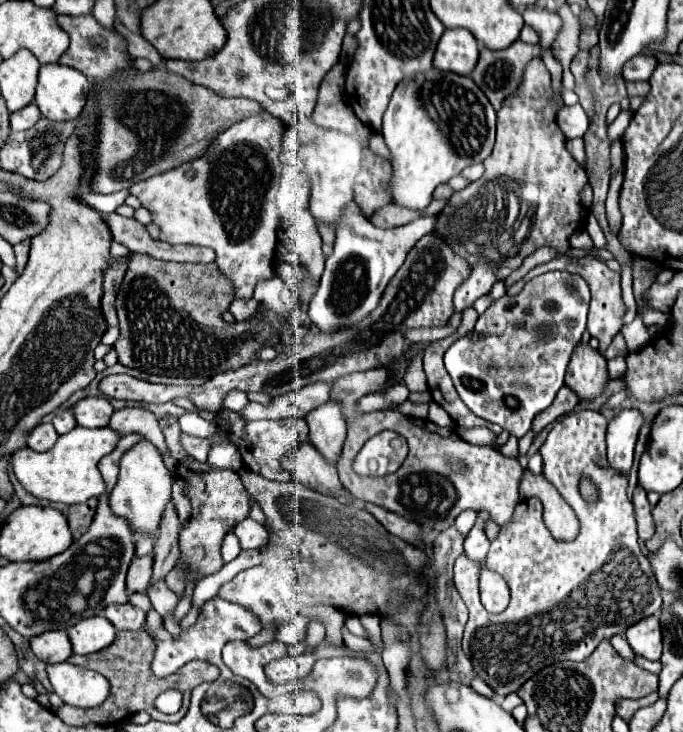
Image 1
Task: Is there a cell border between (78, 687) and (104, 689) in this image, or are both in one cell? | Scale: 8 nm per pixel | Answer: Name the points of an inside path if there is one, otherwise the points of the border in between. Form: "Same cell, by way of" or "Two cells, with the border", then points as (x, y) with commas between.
Same cell, by way of (90, 689)

